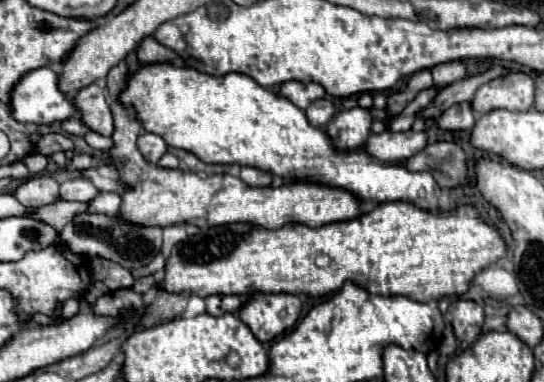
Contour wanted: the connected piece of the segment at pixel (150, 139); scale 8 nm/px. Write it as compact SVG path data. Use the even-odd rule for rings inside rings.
M143 133L143 135L139 135L137 145L139 145L141 155L143 155L149 163L157 163L157 161L167 153L165 141L163 141L159 135L153 135L153 133Z

